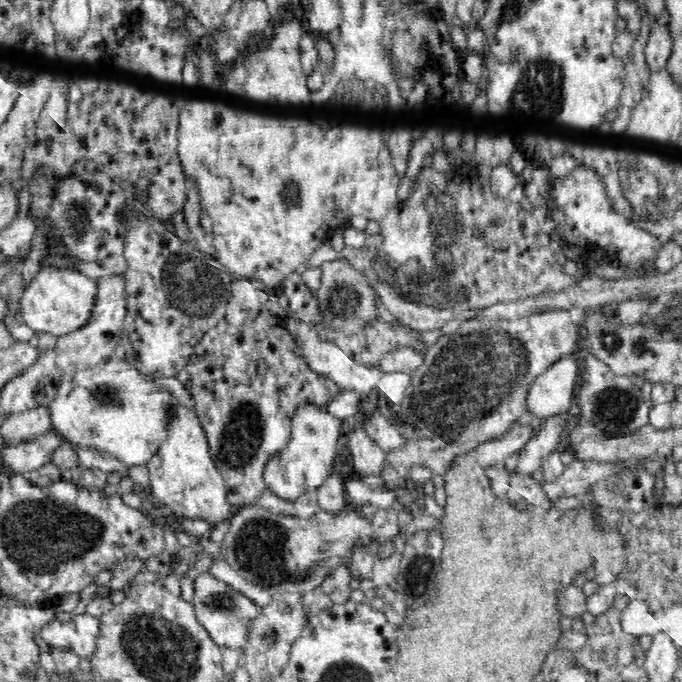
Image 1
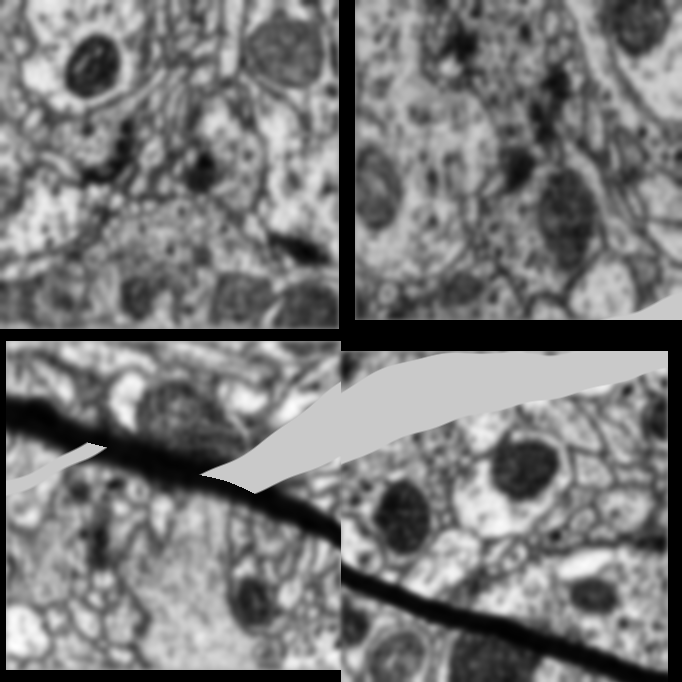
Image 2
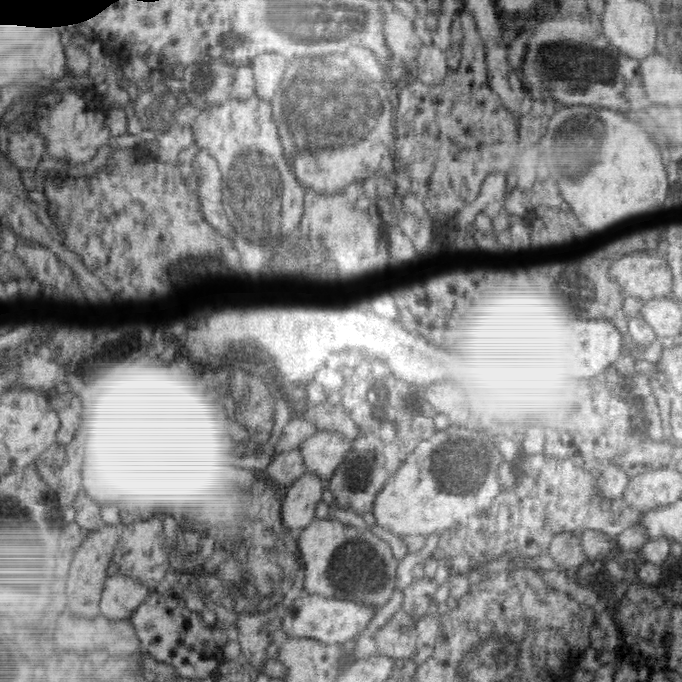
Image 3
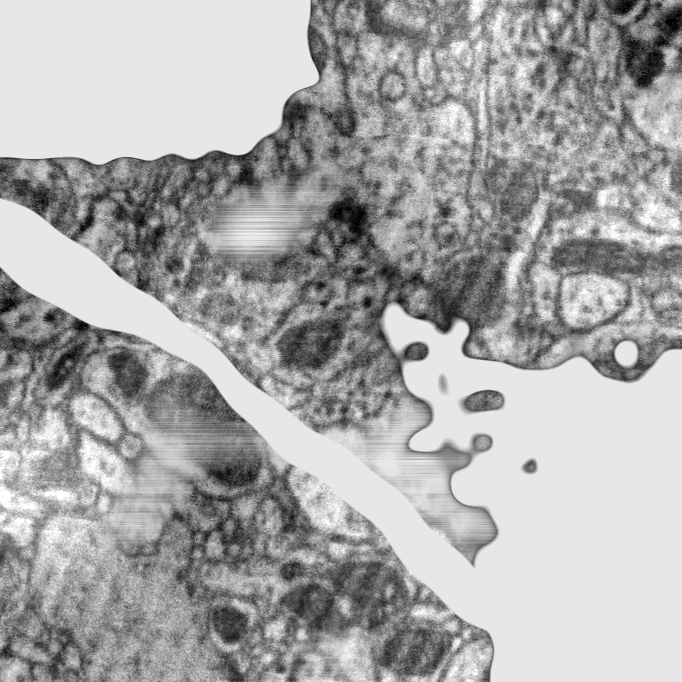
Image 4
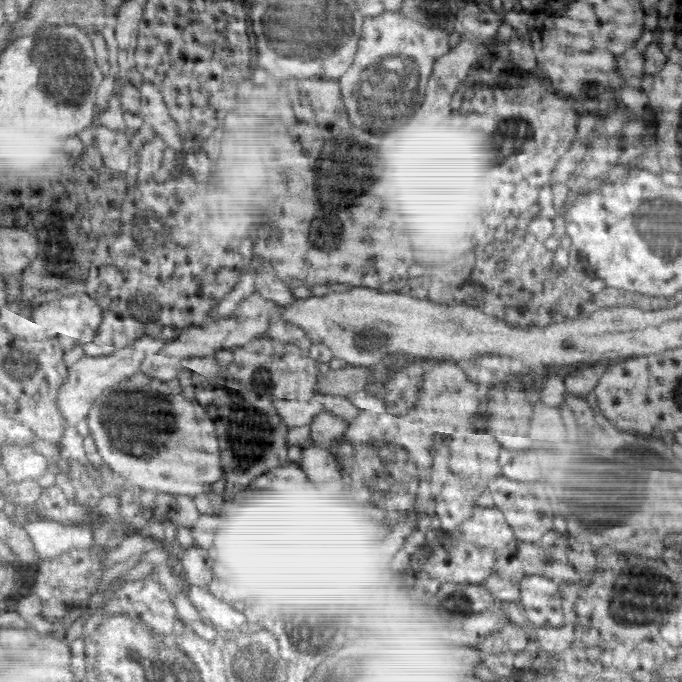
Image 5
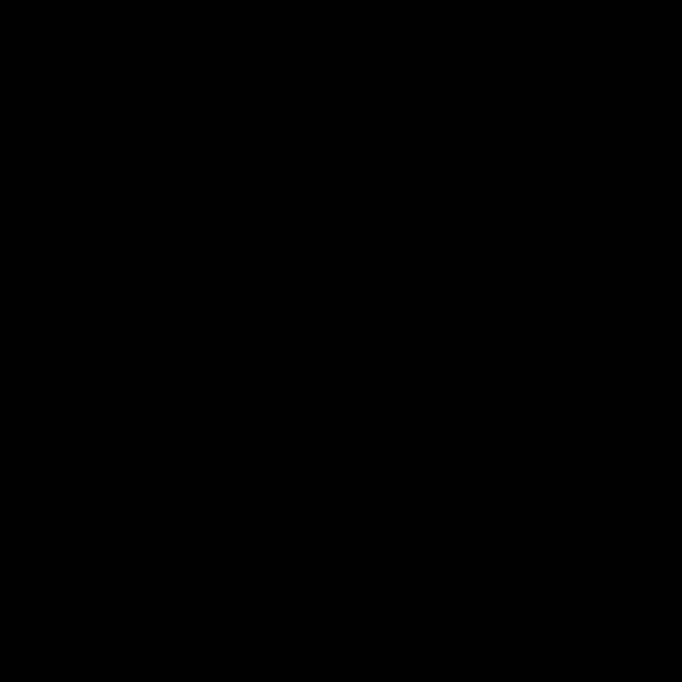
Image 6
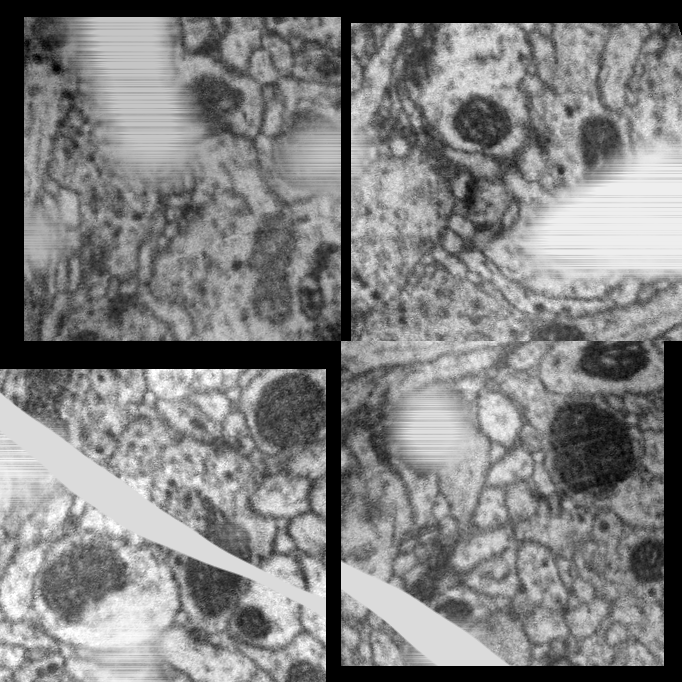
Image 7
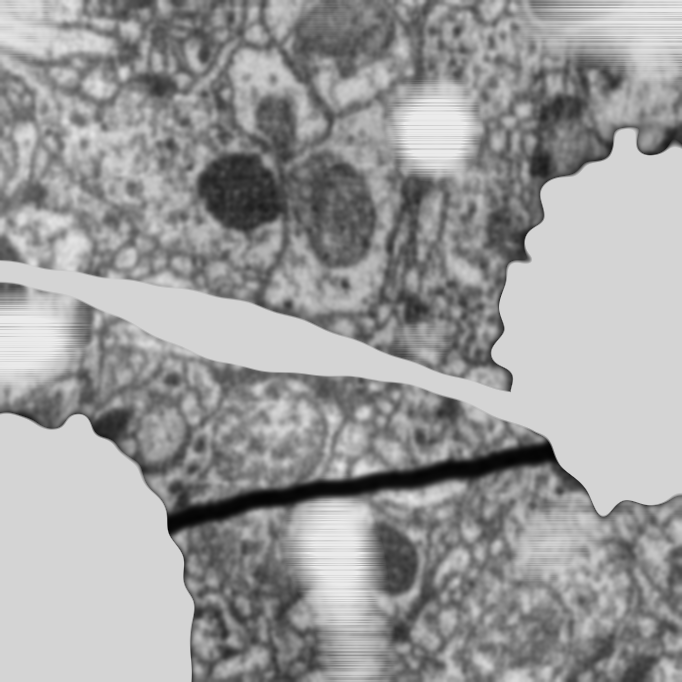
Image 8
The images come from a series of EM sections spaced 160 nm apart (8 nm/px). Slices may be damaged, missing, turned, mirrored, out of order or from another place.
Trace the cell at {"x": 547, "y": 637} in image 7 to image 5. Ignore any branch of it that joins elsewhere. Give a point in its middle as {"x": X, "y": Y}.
{"x": 513, "y": 640}

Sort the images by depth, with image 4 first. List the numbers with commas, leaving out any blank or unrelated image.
4, 1, 2, 7, 5, 3, 8

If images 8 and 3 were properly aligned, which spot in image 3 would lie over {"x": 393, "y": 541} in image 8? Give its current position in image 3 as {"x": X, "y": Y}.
{"x": 373, "y": 561}

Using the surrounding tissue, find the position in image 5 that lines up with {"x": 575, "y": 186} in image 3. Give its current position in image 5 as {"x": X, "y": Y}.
{"x": 66, "y": 106}

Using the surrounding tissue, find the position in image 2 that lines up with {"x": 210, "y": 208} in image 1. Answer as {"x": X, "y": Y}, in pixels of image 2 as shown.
{"x": 459, "y": 205}

